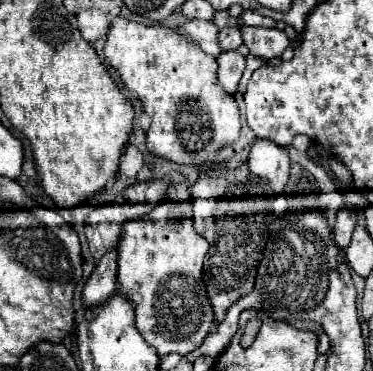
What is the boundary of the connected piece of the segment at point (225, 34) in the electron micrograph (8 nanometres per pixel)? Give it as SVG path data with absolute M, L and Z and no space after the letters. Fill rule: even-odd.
M238 26L220 30L218 42L220 42L220 48L222 48L222 50L236 50L236 48L242 44L242 36L240 36Z

